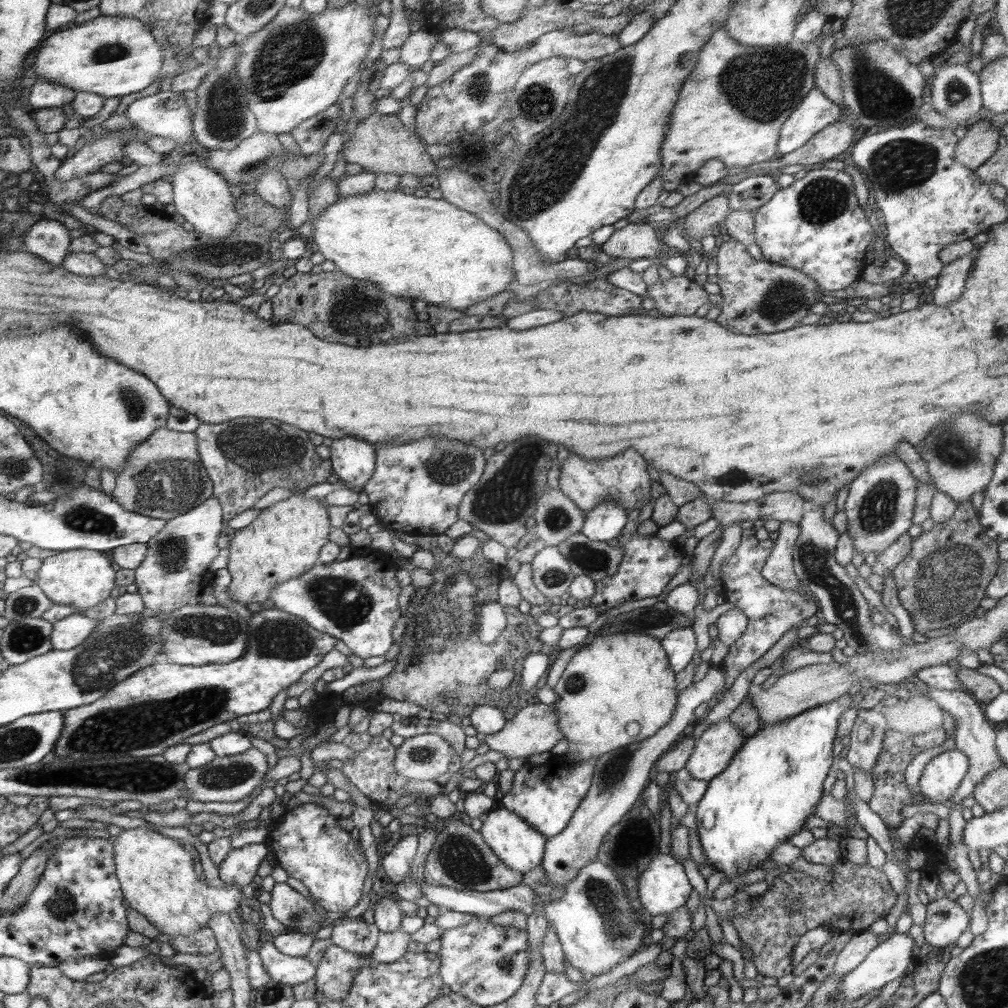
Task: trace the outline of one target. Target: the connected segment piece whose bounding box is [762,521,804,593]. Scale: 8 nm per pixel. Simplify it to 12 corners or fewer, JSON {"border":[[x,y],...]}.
{"border":[[782,522],[763,566],[774,586],[804,593],[794,572],[800,526]]}

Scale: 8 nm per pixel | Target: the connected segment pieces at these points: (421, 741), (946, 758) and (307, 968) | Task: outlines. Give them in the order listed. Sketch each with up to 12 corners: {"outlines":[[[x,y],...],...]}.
{"outlines":[[[440,735],[397,747],[409,780],[444,780],[455,751]],[[956,748],[934,756],[919,779],[934,804],[952,800],[969,768]],[[265,937],[257,950],[272,981],[303,985],[318,976],[306,957],[279,951]]]}

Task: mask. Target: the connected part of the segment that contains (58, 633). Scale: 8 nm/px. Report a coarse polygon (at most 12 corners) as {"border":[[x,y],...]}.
{"border":[[72,614],[53,624],[53,650],[72,650],[101,620]]}

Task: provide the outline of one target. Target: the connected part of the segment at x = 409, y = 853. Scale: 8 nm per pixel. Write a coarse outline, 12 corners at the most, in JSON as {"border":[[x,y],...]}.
{"border":[[418,835],[402,837],[383,858],[395,884],[409,878]]}

